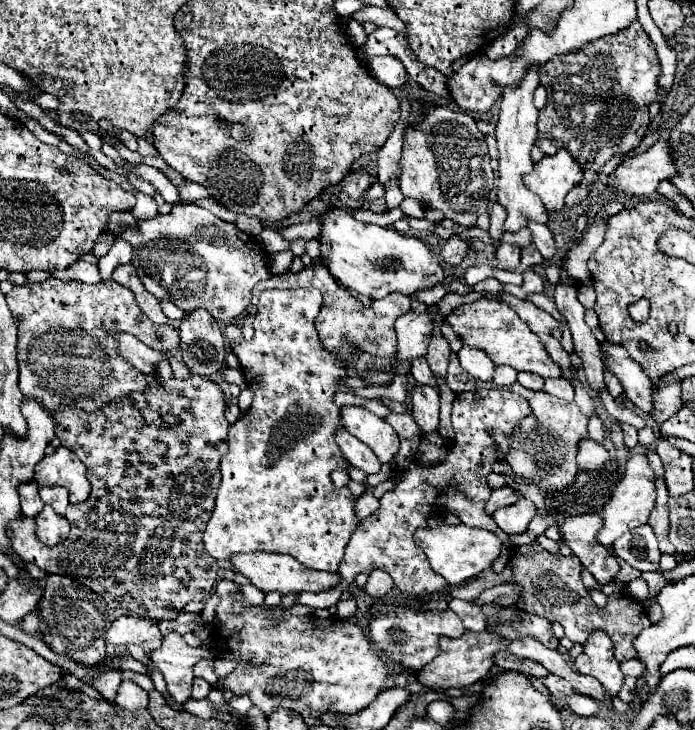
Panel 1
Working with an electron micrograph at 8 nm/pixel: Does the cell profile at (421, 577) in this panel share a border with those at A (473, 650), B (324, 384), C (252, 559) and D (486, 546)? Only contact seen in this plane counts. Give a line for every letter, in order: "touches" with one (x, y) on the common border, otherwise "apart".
A: apart
B: touches (345, 546)
C: touches (323, 591)
D: touches (427, 557)

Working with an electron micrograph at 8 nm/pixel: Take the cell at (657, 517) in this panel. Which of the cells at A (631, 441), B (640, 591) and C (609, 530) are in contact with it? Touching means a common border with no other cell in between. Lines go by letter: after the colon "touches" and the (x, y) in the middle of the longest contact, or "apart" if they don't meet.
A: apart
B: apart
C: touches (655, 499)

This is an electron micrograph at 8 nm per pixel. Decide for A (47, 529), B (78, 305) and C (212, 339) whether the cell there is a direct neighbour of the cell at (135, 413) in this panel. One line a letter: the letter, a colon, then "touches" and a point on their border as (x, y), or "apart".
A: touches (56, 544)
B: touches (104, 404)
C: touches (200, 375)

